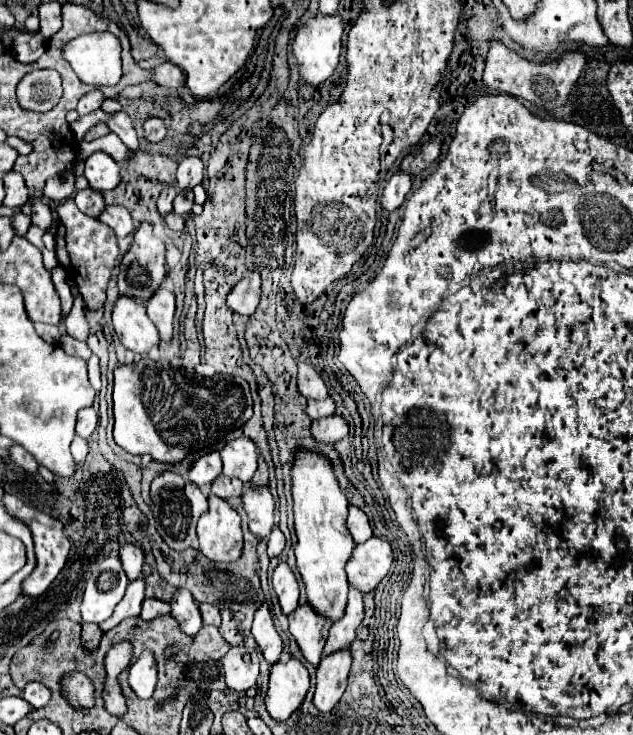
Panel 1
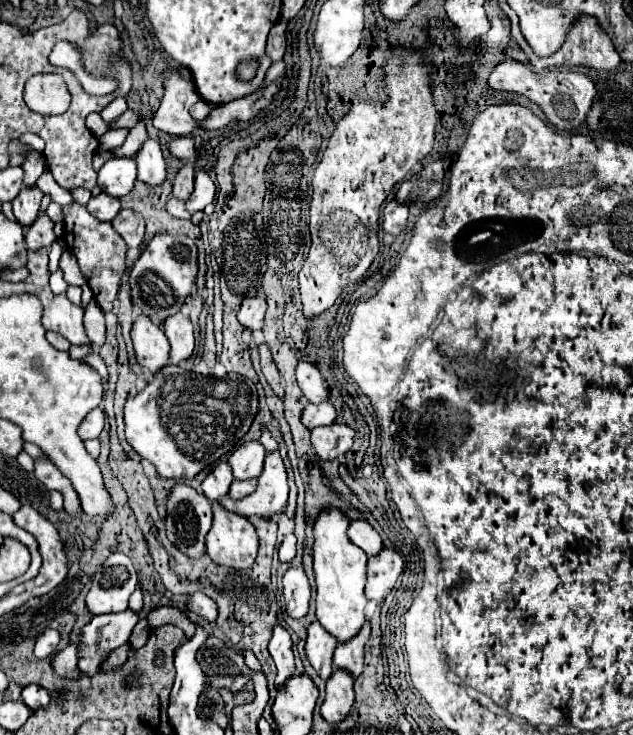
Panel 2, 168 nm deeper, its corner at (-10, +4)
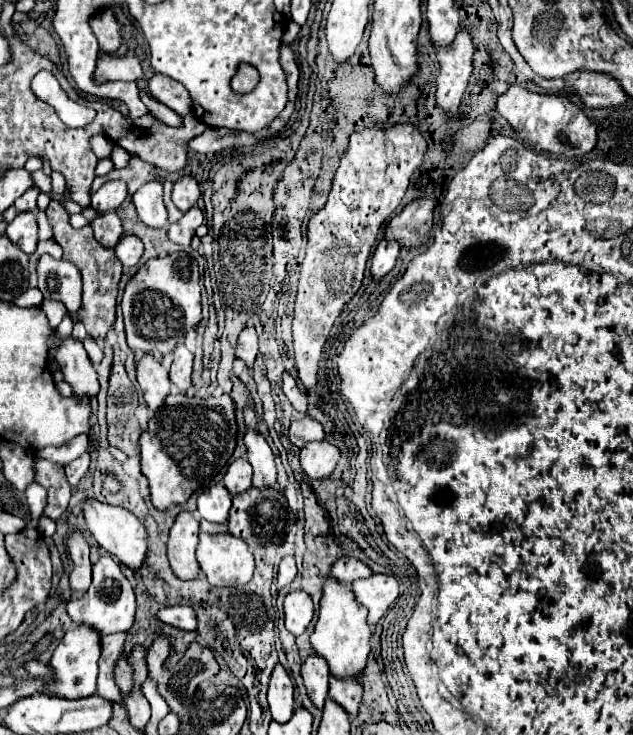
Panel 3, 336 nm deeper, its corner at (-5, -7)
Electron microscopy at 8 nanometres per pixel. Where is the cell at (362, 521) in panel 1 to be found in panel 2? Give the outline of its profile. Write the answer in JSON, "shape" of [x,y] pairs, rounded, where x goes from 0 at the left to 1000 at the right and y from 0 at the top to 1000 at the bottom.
{"shape":[[[572,707],[556,710],[547,727],[556,740],[562,740],[578,751],[578,756],[594,756],[603,748],[603,735],[581,710],[572,710]]]}

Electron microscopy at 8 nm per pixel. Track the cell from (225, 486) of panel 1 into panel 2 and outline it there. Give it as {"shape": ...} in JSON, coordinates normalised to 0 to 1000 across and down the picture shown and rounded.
{"shape":[[[370,653],[360,675],[367,680],[382,680],[382,678],[395,675],[395,669],[401,669],[401,664],[404,664],[404,653]]]}

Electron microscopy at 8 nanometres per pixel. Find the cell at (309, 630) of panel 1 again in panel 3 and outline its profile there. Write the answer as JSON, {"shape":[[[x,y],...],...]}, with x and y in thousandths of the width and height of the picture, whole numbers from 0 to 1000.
{"shape":[[[488,891],[479,902],[476,902],[476,921],[485,937],[488,951],[507,965],[513,951],[517,951],[517,937],[520,937],[520,907],[513,902],[513,897],[507,897],[504,891]]]}

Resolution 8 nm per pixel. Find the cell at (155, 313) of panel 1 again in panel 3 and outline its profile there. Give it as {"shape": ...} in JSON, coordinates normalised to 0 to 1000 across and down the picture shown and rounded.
{"shape":[[[283,467],[273,478],[273,494],[270,494],[267,513],[276,529],[286,535],[295,535],[302,527],[302,499],[305,499],[305,480],[289,467]]]}

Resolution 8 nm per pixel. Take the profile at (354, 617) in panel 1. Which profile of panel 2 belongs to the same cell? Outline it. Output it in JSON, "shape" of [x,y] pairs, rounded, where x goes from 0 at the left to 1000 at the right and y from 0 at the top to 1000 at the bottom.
{"shape":[[[578,846],[575,854],[559,865],[559,871],[547,876],[534,876],[528,887],[528,909],[547,912],[556,922],[566,922],[572,914],[572,903],[575,903],[575,876],[581,865],[585,865],[585,852]]]}

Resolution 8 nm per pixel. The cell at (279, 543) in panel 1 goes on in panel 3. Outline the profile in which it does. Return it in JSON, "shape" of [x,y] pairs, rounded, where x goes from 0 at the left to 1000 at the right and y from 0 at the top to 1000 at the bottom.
{"shape":[[[460,755],[447,758],[447,761],[444,761],[444,766],[441,766],[438,796],[441,796],[441,799],[450,799],[450,796],[457,796],[457,793],[466,788],[466,780],[469,780],[469,774],[466,774],[466,761],[463,761]]]}

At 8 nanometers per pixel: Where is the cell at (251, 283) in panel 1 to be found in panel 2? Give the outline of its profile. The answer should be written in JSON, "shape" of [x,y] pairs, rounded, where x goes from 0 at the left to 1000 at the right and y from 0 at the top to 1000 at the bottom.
{"shape":[[[389,405],[379,416],[376,424],[376,435],[385,446],[404,452],[414,449],[414,438],[417,438],[417,424],[420,424],[420,408],[414,405]]]}

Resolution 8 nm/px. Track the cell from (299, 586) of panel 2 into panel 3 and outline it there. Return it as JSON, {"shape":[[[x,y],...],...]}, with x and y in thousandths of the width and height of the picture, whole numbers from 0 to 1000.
{"shape":[[[460,804],[450,818],[450,853],[463,864],[476,864],[494,842],[494,818],[482,804]]]}

